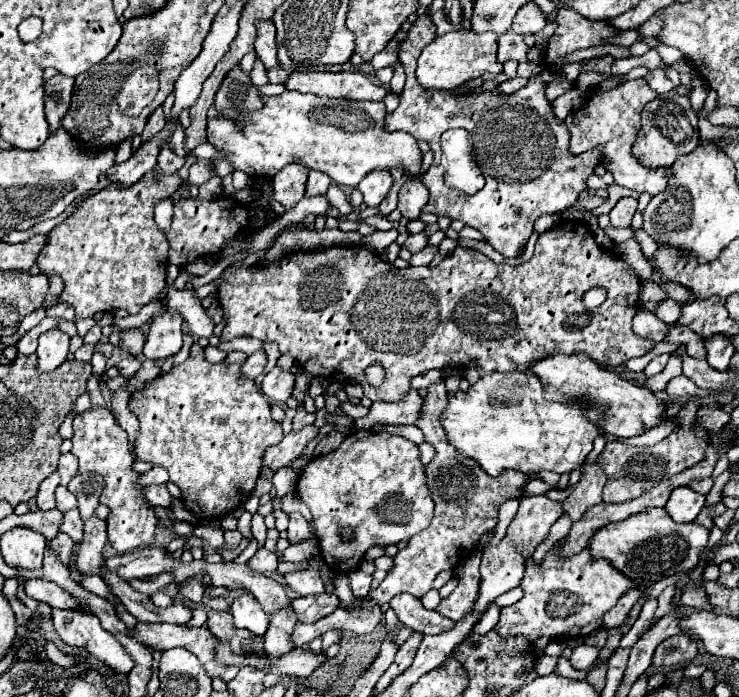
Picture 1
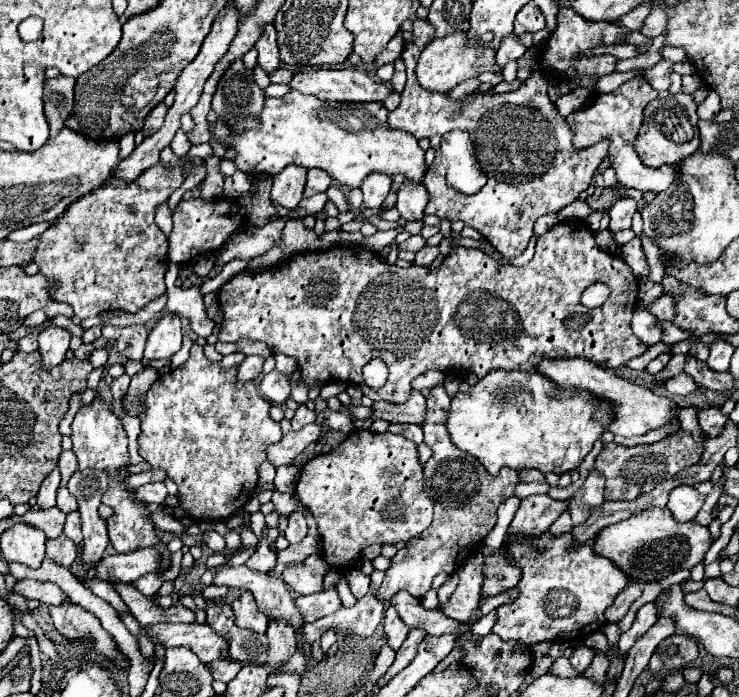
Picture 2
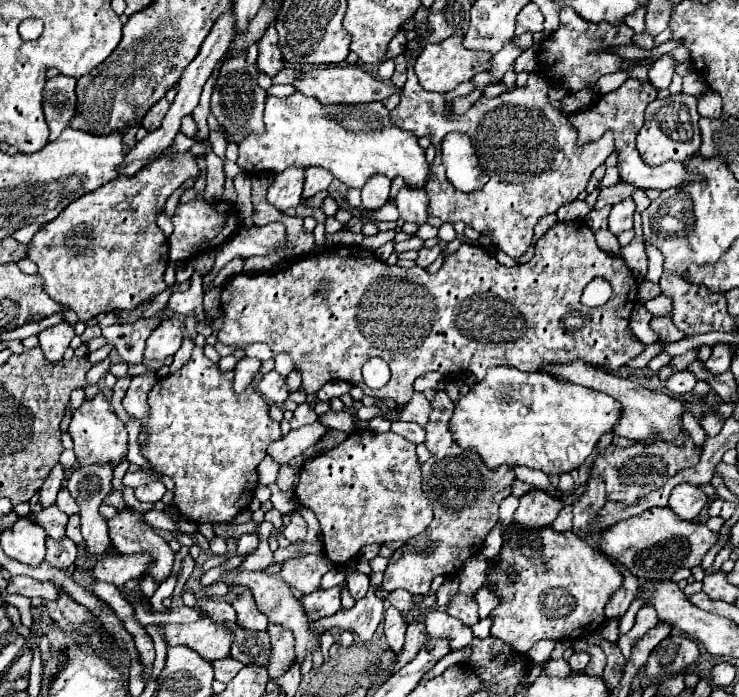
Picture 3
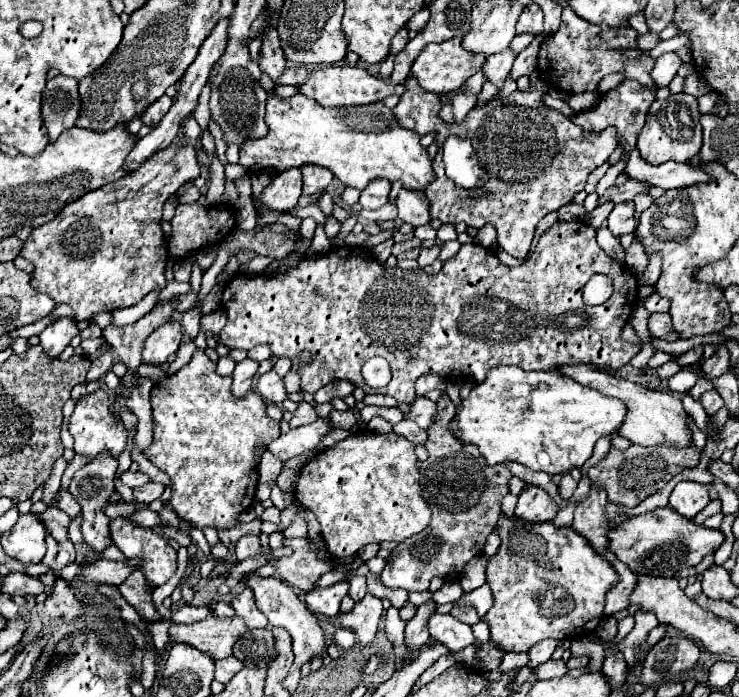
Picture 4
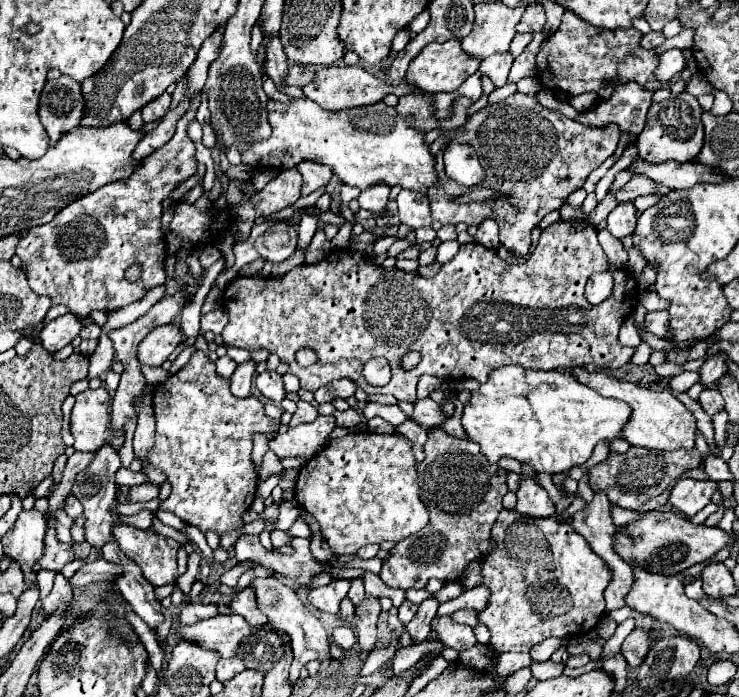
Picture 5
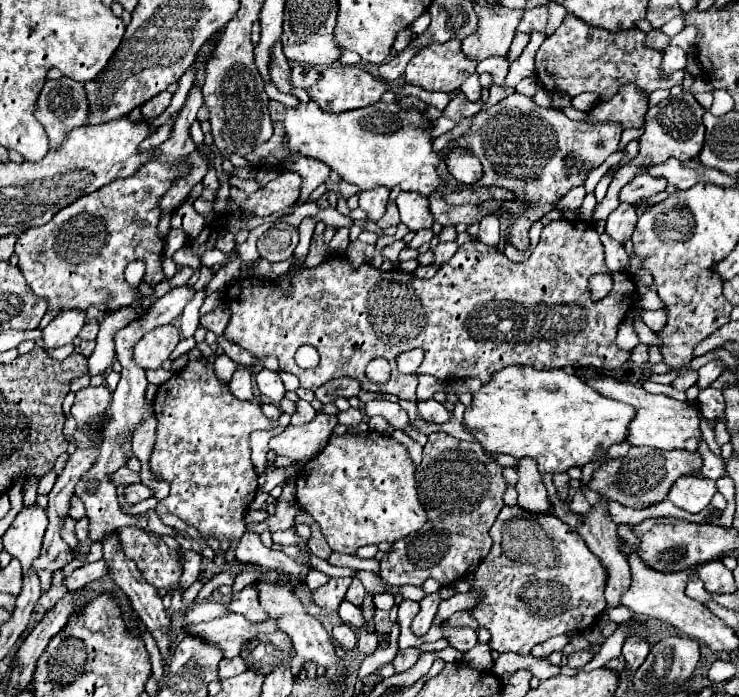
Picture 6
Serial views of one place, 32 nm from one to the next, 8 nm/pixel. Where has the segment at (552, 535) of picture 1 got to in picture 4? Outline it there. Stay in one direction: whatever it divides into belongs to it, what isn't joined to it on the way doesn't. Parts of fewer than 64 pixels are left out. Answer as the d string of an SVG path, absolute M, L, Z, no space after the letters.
M578 502L570 503L558 512L556 518L553 520L557 528L571 527L574 510L576 509L577 504Z

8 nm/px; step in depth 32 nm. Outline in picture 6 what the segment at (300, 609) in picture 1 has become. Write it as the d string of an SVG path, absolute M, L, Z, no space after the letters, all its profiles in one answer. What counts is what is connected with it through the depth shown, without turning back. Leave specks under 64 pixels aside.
M330 578L326 586L320 586L318 590L312 592L312 602L328 612L336 612L340 602L344 600L344 594L350 582L352 578Z

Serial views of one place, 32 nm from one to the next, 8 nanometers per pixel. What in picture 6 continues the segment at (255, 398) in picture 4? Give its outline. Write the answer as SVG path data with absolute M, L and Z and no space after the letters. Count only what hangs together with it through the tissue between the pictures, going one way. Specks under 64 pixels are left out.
M204 356L190 358L180 372L158 386L154 398L154 416L158 420L158 426L156 444L150 454L150 468L170 484L170 496L158 502L156 514L170 512L178 516L188 526L200 530L204 540L208 540L208 536L216 536L218 540L228 538L230 548L234 550L236 542L246 532L244 514L258 490L258 474L250 460L250 432L272 430L278 426L278 422L262 414L258 400L236 400L230 394L228 384L216 378L214 364L208 362Z

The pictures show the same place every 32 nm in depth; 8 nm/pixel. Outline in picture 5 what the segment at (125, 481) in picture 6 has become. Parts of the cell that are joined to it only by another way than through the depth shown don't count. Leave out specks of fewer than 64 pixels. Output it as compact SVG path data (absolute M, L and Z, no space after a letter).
M120 468L118 472L116 472L116 484L126 484L126 486L140 486L140 484L144 484L148 478L144 476L144 472L132 472L132 470L124 470L124 468Z

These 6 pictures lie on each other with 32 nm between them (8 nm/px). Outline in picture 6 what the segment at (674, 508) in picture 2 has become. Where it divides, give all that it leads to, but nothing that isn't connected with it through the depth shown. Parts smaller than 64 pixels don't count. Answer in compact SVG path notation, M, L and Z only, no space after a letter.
M680 476L670 492L668 492L668 500L678 506L680 510L686 510L690 514L696 514L700 510L704 510L712 496L716 494L716 482L710 478L694 478L694 476Z

